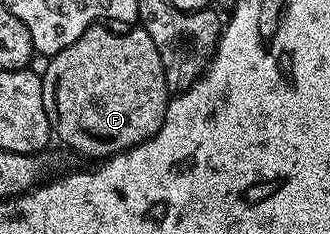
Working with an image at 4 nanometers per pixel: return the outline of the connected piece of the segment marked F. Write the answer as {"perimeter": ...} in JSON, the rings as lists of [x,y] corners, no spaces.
{"perimeter":[[[102,23],[91,25],[76,43],[49,58],[47,65],[50,66],[44,72],[44,92],[52,102],[52,125],[57,140],[59,137],[68,148],[78,153],[98,157],[94,159],[109,159],[115,153],[122,153],[156,136],[166,121],[168,104],[164,67],[160,63],[160,51],[156,43],[152,43],[152,35],[148,35],[145,27],[130,27],[127,33],[113,33],[104,26]]]}

